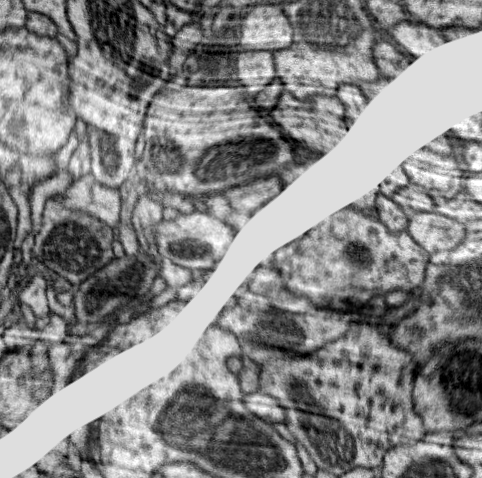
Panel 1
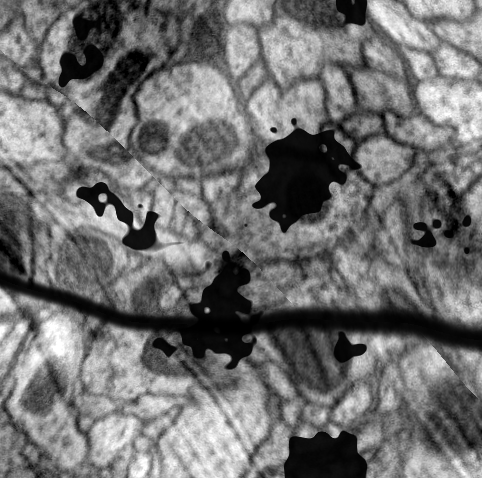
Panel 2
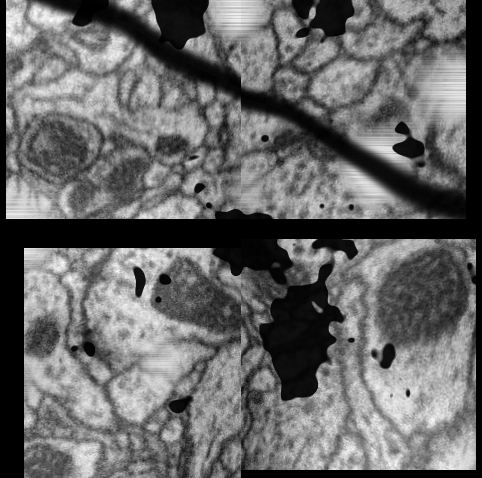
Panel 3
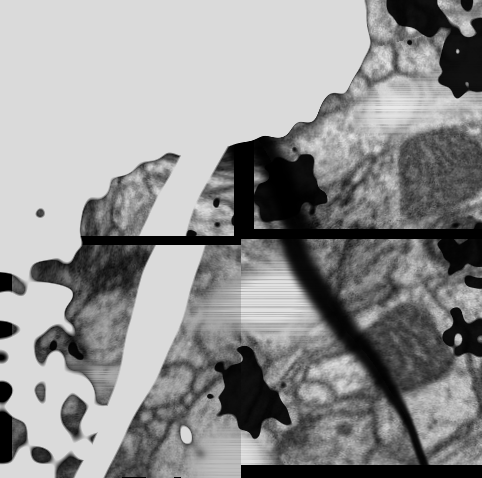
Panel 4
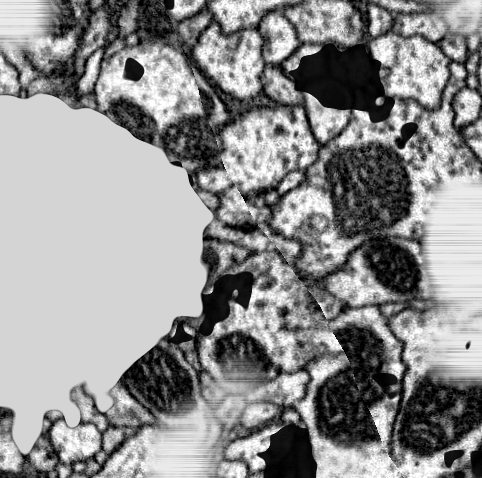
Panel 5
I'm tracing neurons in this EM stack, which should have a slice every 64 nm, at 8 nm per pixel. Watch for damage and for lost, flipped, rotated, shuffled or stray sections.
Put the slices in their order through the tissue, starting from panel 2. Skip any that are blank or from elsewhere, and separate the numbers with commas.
2, 3, 1, 5, 4

